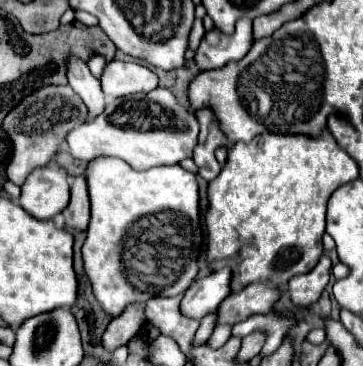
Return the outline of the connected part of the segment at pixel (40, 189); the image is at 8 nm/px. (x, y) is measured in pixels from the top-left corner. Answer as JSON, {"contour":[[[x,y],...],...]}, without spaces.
{"contour":[[[63,167],[35,169],[21,187],[19,205],[37,219],[53,219],[69,203],[69,181]]]}

